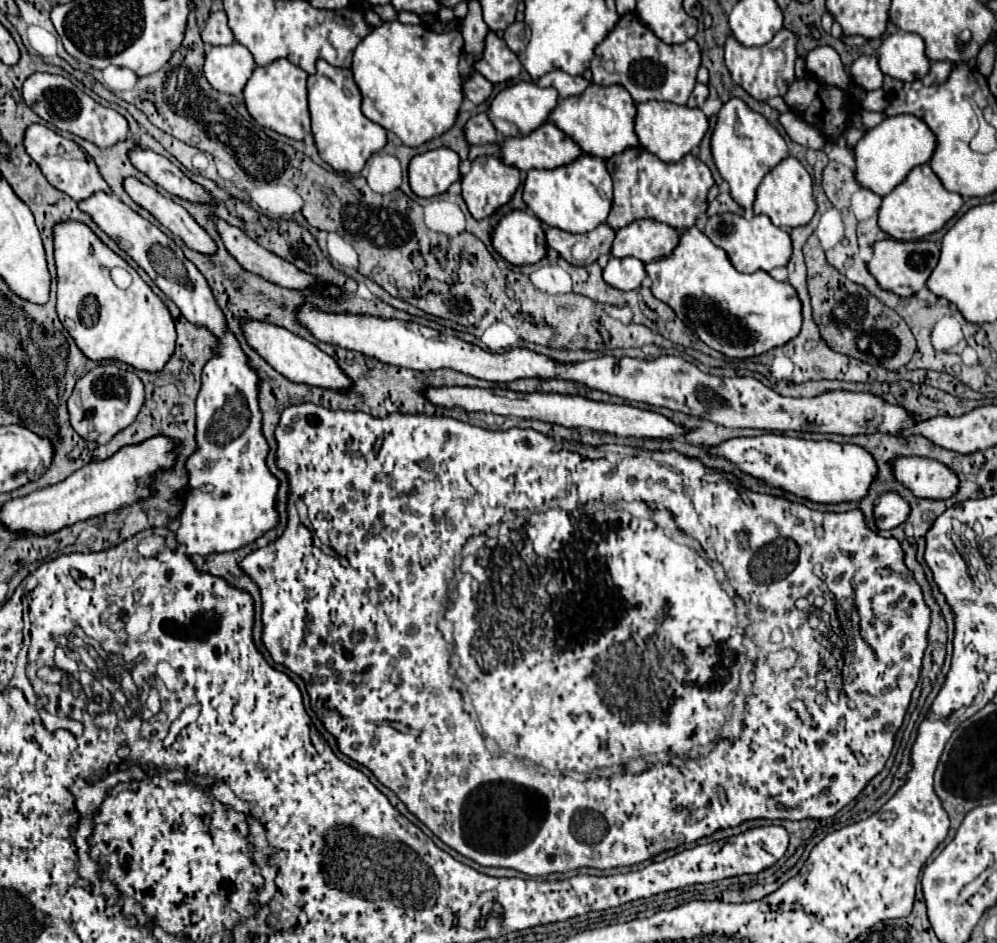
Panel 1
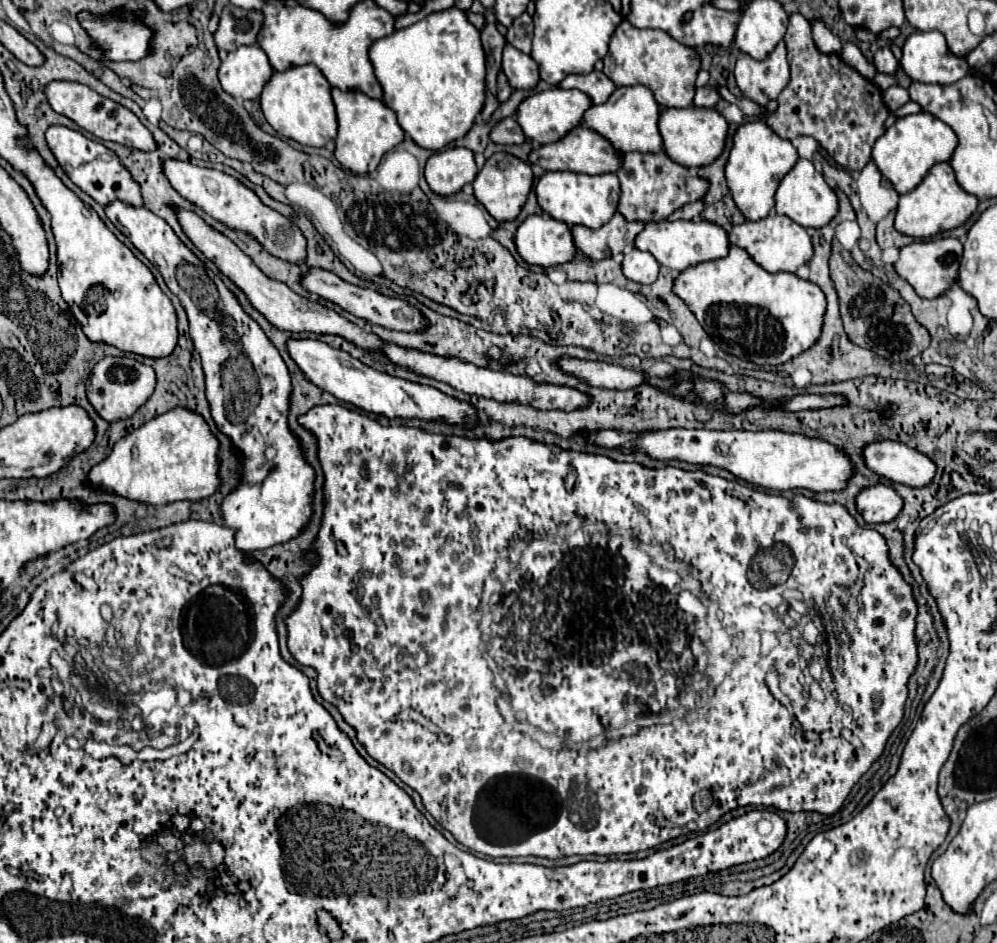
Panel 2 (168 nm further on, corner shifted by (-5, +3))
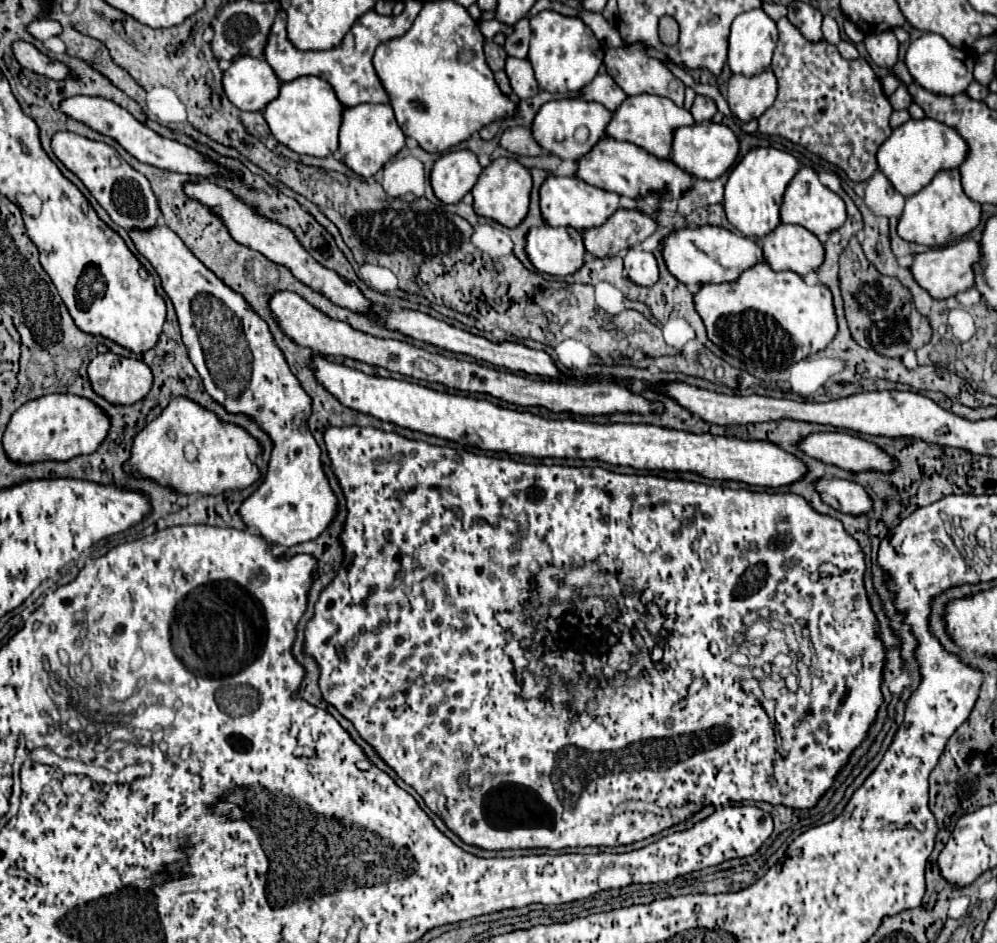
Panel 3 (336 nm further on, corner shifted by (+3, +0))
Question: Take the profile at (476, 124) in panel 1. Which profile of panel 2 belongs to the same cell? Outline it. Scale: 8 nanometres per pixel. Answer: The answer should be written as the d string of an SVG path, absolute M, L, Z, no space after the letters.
M505 117L501 119L489 133L489 139L493 143L501 143L501 145L513 145L513 143L523 143L527 141L523 131L519 131L519 125L515 123L515 117Z

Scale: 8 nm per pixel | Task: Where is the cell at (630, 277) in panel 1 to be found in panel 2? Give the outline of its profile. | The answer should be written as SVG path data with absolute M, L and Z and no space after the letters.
M631 249L623 257L623 275L635 283L653 283L659 275L659 263L651 253Z

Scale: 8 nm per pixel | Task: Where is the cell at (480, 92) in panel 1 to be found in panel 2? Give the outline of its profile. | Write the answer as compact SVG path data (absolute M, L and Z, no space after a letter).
M499 73L499 75L497 75L497 101L499 101L499 103L507 101L509 95L511 95L511 91L513 91L513 89L509 87L507 77L505 77L503 73Z

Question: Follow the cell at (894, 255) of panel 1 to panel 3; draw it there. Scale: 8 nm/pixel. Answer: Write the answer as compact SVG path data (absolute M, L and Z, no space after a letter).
M963 238L945 248L935 248L923 254L915 254L911 272L913 278L919 282L919 286L923 286L933 298L951 298L975 286L973 264L977 264L979 260L981 260L981 244L973 238Z

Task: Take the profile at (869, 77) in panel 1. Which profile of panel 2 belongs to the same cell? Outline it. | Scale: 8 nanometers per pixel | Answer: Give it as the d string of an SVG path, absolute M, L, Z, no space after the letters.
M883 47L873 55L873 65L883 75L895 75L899 69L899 63L897 63L897 59L889 47Z

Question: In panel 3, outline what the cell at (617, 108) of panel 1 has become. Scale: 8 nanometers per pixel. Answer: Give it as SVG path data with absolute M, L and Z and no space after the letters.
M641 94L641 96L629 96L621 104L621 108L613 114L611 124L607 126L607 136L637 144L649 154L655 154L657 158L669 158L673 148L673 132L681 126L695 126L695 118L691 116L689 110L675 106L669 98Z

